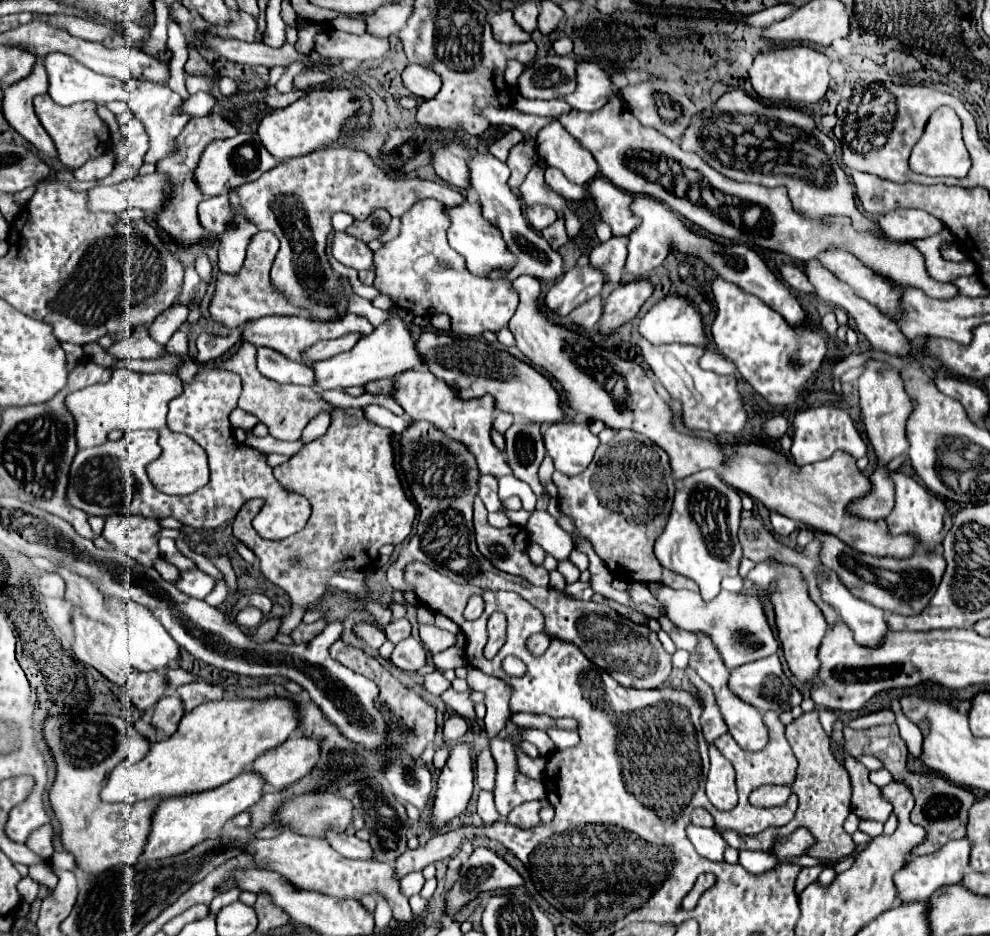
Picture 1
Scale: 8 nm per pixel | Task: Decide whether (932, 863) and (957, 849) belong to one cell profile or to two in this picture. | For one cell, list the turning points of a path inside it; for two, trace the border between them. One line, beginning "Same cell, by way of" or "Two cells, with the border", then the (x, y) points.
Same cell, by way of (943, 856)

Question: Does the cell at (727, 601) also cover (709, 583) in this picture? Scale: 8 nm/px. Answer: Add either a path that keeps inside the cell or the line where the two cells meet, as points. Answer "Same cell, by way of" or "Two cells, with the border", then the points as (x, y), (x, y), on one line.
Two cells, with the border (700, 593), (700, 595), (703, 597), (703, 600), (709, 601), (715, 598), (715, 596), (718, 596), (719, 592), (722, 589)

